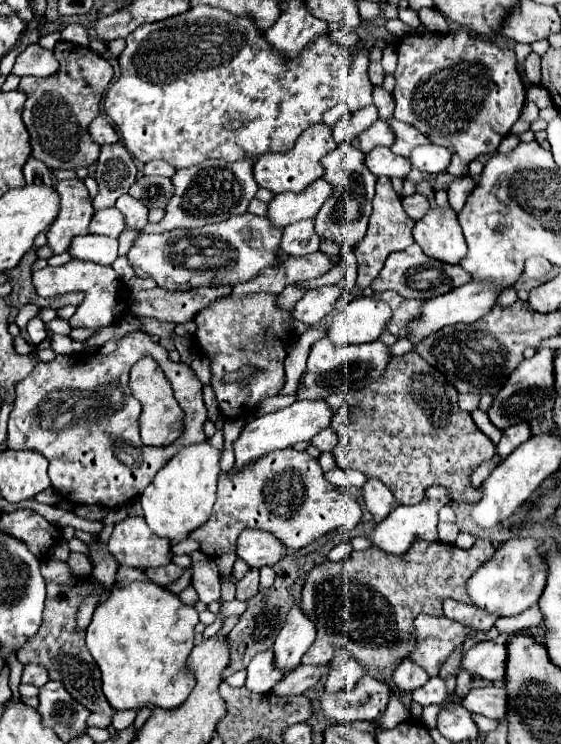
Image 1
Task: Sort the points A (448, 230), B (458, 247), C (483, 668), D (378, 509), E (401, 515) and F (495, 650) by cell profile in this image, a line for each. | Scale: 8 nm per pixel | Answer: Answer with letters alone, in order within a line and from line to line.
A B
C F
D
E

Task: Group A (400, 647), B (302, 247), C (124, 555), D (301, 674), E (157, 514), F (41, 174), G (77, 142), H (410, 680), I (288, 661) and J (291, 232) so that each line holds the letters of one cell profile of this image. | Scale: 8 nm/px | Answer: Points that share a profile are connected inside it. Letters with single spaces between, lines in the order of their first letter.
A
B J
C
D
E
F
G
H
I

